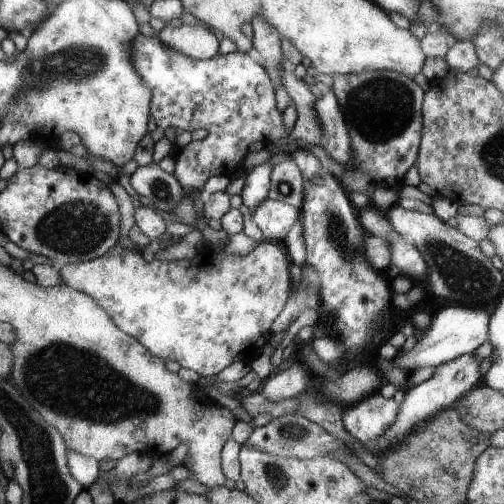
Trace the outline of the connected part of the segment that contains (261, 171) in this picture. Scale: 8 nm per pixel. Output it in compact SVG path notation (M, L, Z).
M268 161L247 171L240 197L248 210L253 211L268 199L272 172L273 165L269 164Z

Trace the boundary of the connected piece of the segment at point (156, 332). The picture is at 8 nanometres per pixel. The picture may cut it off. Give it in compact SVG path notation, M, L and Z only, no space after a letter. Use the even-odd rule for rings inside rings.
M264 240L247 255L204 247L192 259L170 263L154 259L150 264L144 260L142 253L118 244L100 258L65 264L59 268L59 273L62 283L93 296L122 332L141 341L154 356L162 360L176 360L182 368L191 368L200 377L212 377L233 362L250 364L273 340L271 326L290 294L292 280L288 270L290 262L286 250L278 246L278 242Z

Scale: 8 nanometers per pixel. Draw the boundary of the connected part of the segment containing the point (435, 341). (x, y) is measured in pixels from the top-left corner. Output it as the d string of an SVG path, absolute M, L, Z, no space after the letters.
M448 306L432 316L431 325L420 332L417 343L408 354L402 352L391 361L394 367L403 369L407 374L413 370L433 366L457 359L463 354L474 353L476 348L489 339L490 313L484 308L469 306Z

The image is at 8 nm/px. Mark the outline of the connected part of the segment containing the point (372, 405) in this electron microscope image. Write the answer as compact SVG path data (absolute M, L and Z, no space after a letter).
M378 391L350 406L344 406L342 422L346 432L357 441L366 442L381 435L396 418L399 405Z

